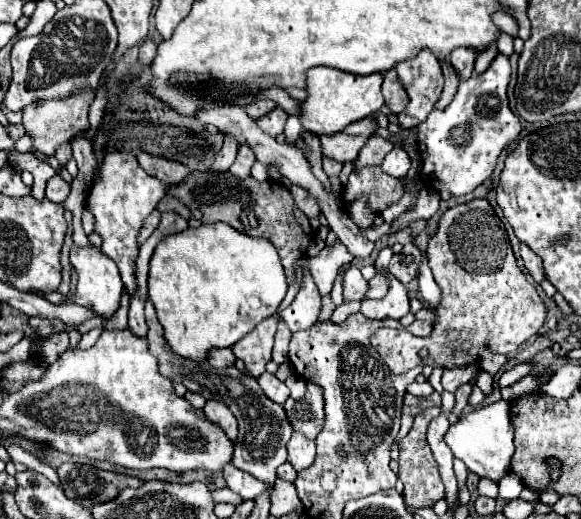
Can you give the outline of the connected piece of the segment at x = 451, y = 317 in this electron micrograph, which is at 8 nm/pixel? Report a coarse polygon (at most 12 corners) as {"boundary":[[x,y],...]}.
{"boundary":[[486,199],[450,207],[426,257],[430,337],[380,327],[392,373],[508,355],[546,309]]}

